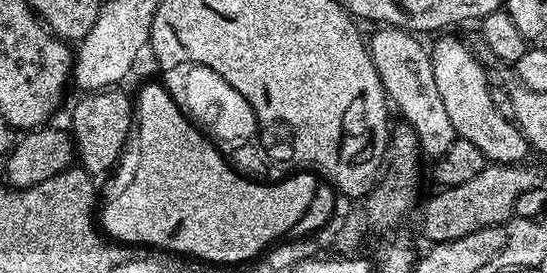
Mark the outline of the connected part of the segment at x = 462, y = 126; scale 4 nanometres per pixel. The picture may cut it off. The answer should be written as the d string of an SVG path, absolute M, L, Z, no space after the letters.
M452 34L441 35L436 38L441 38L441 40L436 40L433 44L430 44L430 55L432 58L432 69L434 70L434 82L438 86L438 94L442 94L442 106L446 106L446 114L450 114L450 122L454 126L457 137L461 140L474 142L474 146L478 146L489 161L497 164L521 161L520 158L530 150L527 138L524 137L515 123L504 120L502 114L498 114L494 110L492 88L490 83L488 84L488 76L484 73L484 68L480 65L479 58L458 37L448 35Z

